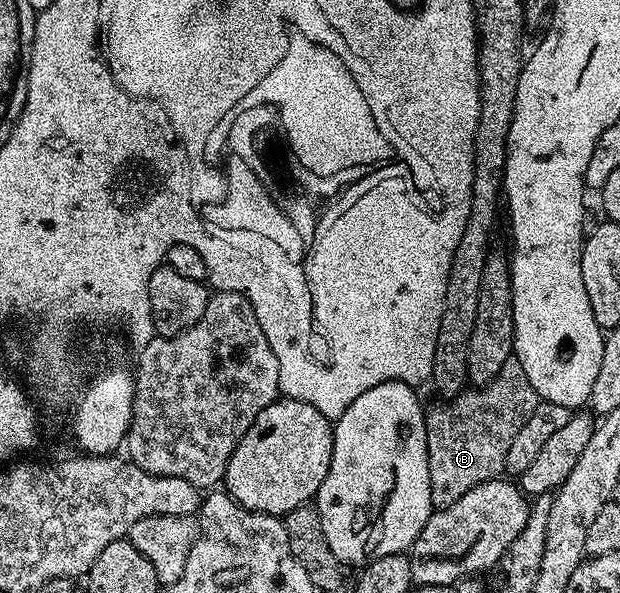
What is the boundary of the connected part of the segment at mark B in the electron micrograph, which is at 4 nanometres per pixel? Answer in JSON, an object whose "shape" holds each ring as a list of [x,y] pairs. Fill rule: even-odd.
{"shape":[[[512,358],[507,361],[507,365],[503,365],[503,369],[499,369],[499,373],[486,387],[466,389],[453,399],[438,402],[438,407],[432,408],[430,406],[428,408],[425,417],[425,428],[427,429],[427,461],[429,462],[429,480],[431,481],[431,501],[434,508],[440,509],[459,501],[459,497],[463,497],[463,493],[467,493],[467,489],[475,489],[475,485],[483,485],[483,481],[496,479],[505,471],[507,449],[511,449],[511,441],[519,434],[519,429],[523,429],[523,424],[527,422],[527,417],[531,417],[531,413],[535,413],[538,402],[535,389],[531,389],[531,381],[527,381],[527,373],[523,373],[523,365],[519,365],[516,358]]]}

